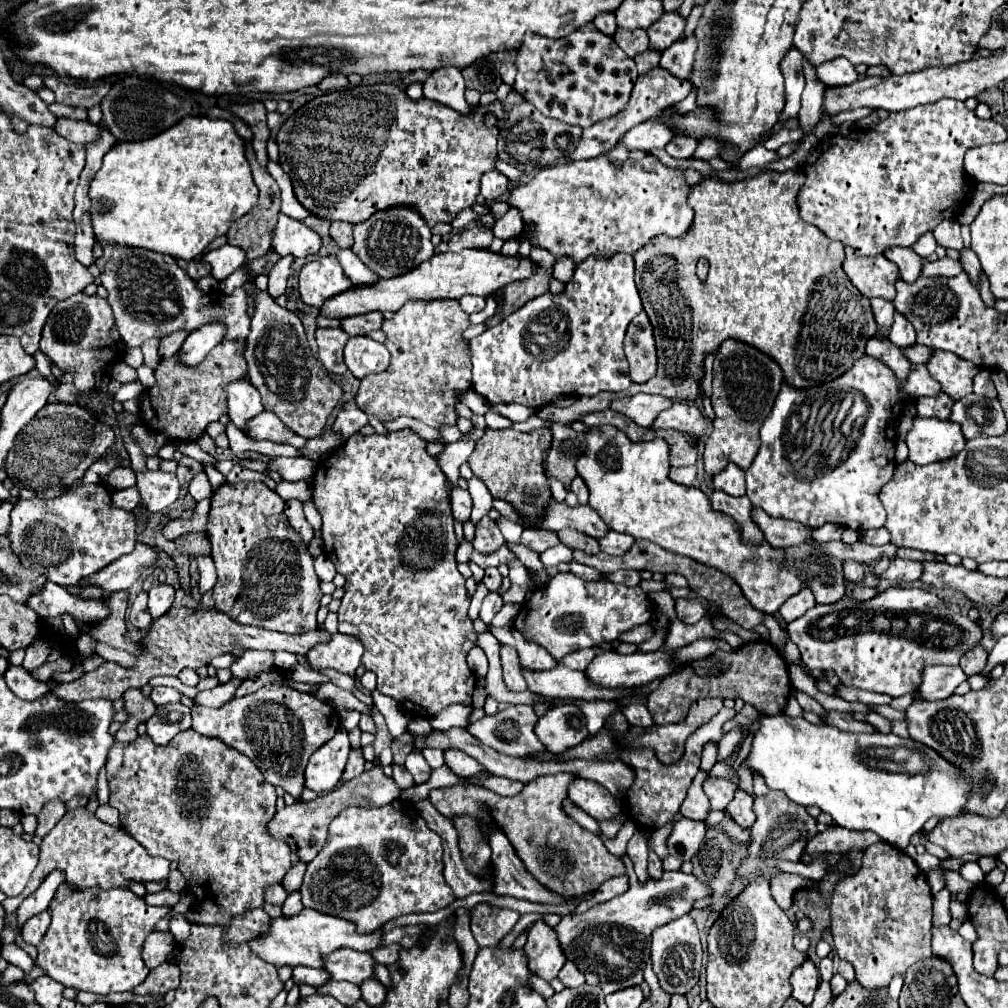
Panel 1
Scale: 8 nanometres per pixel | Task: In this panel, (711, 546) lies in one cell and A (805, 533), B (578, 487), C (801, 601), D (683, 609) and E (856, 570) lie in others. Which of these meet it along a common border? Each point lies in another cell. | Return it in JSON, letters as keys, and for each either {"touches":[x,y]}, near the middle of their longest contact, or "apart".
{"A":{"touches":[786,548]},"B":{"touches":[585,485]},"C":{"touches":[797,593]},"D":"apart","E":{"touches":[843,574]}}

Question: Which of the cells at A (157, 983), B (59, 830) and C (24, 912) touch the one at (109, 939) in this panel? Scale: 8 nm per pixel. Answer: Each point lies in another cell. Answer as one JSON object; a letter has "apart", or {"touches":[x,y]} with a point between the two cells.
{"A":{"touches":[142,981]},"B":{"touches":[93,887]},"C":{"touches":[53,894]}}

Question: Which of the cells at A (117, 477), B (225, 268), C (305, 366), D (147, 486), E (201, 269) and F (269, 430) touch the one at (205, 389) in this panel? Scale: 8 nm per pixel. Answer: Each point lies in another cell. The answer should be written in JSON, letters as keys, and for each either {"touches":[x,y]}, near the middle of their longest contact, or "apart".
{"A":"apart","B":"apart","C":{"touches":[245,359]},"D":"apart","E":"apart","F":"apart"}

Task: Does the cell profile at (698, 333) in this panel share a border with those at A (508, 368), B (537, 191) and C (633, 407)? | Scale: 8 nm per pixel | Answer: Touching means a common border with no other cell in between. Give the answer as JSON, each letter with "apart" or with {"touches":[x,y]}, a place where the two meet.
{"A":{"touches":[638,292]},"B":{"touches":[683,232]},"C":{"touches":[654,393]}}

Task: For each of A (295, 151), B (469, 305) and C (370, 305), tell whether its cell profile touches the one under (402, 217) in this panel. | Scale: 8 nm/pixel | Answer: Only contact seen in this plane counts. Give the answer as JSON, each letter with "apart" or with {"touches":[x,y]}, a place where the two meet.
{"A":{"touches":[392,207]},"B":"apart","C":{"touches":[410,269]}}

